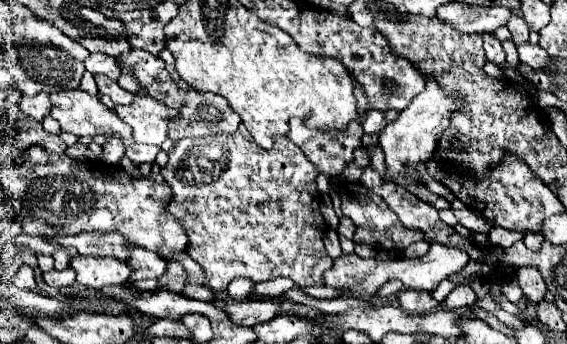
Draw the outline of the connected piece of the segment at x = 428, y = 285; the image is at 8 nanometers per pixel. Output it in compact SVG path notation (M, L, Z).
M433 244L431 250L421 256L421 258L369 258L363 260L357 254L343 254L333 262L333 268L325 272L325 284L329 286L349 286L353 294L357 296L373 296L381 284L389 280L401 280L405 288L409 290L423 290L423 292L433 292L439 282L447 280L449 276L461 272L465 264L469 262L469 254L463 248L451 248L445 244Z

